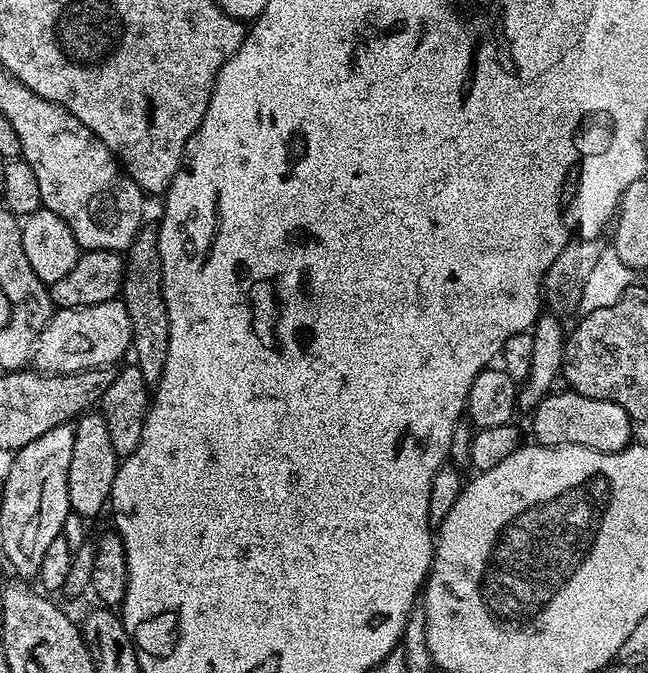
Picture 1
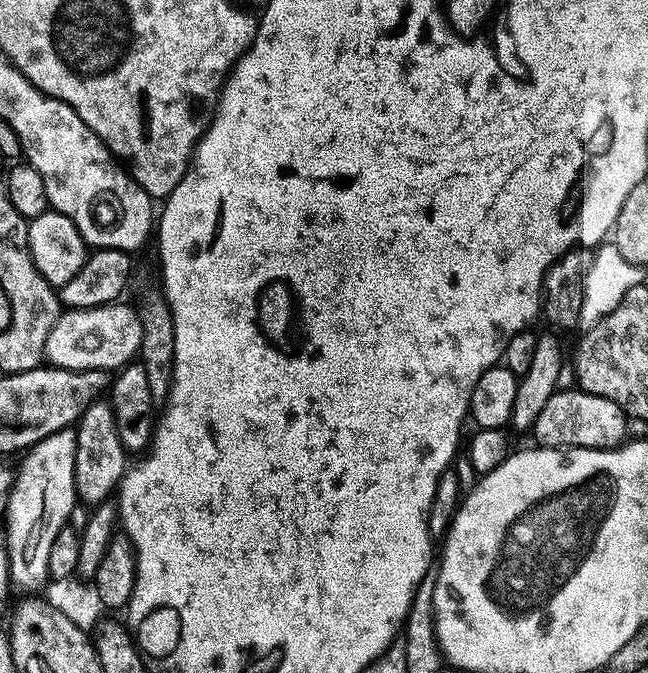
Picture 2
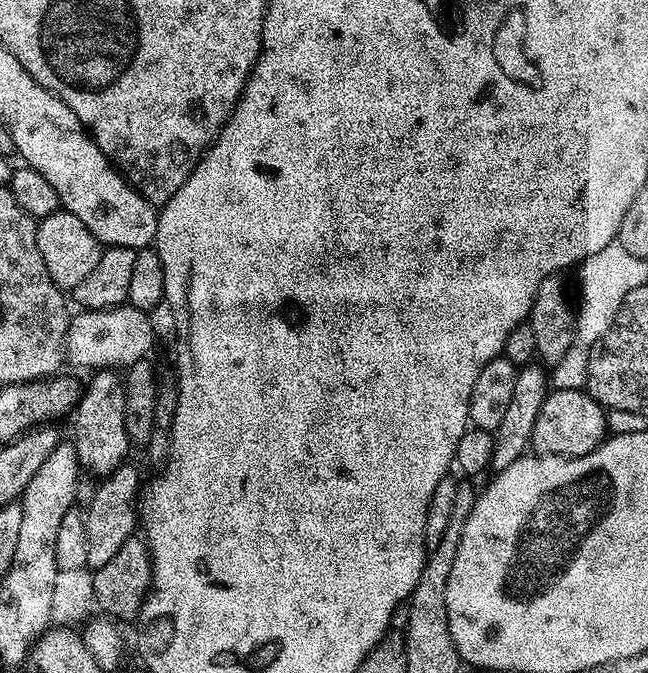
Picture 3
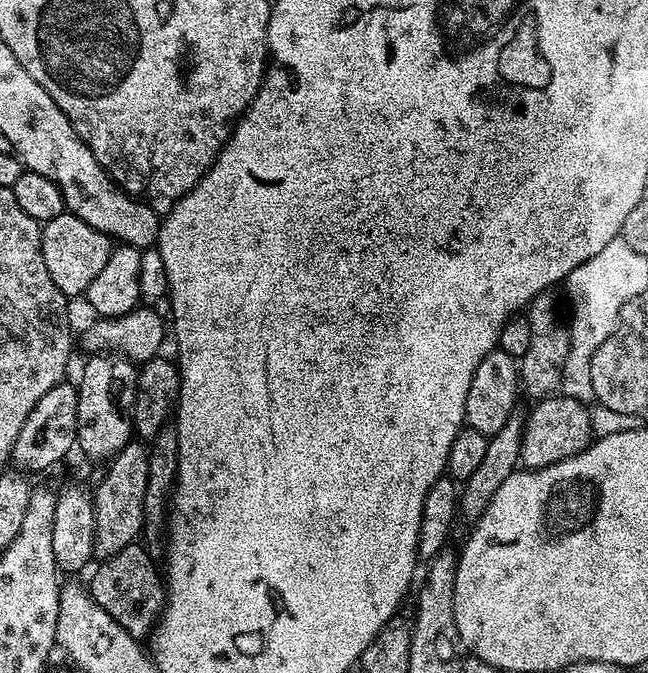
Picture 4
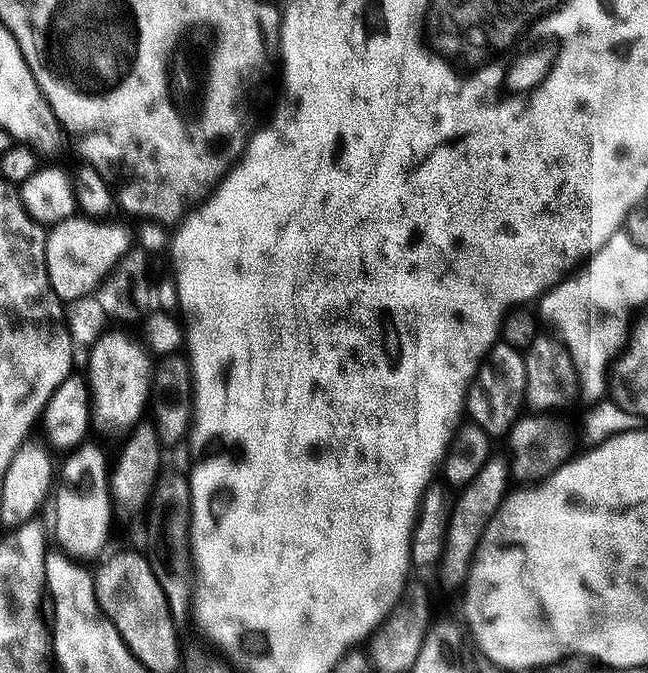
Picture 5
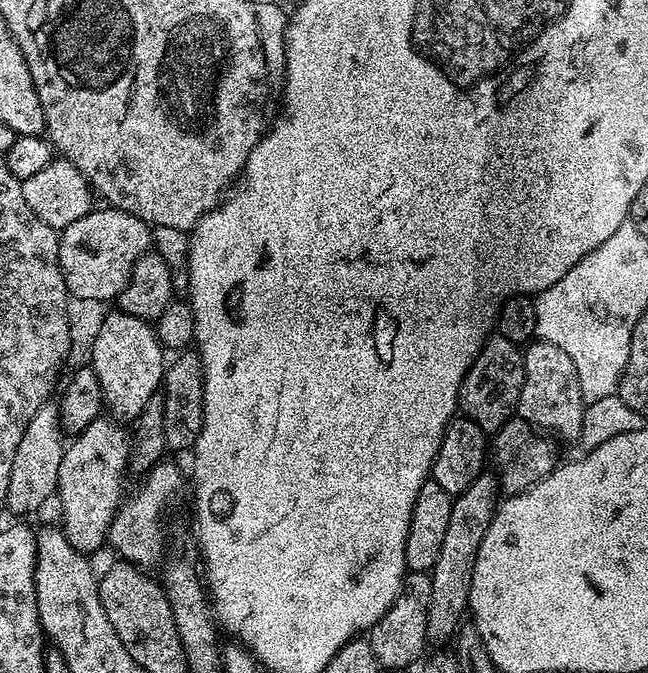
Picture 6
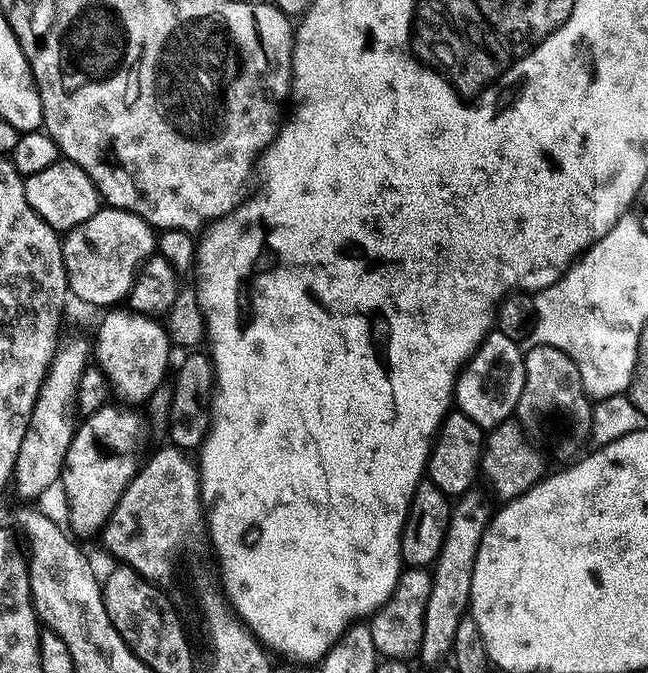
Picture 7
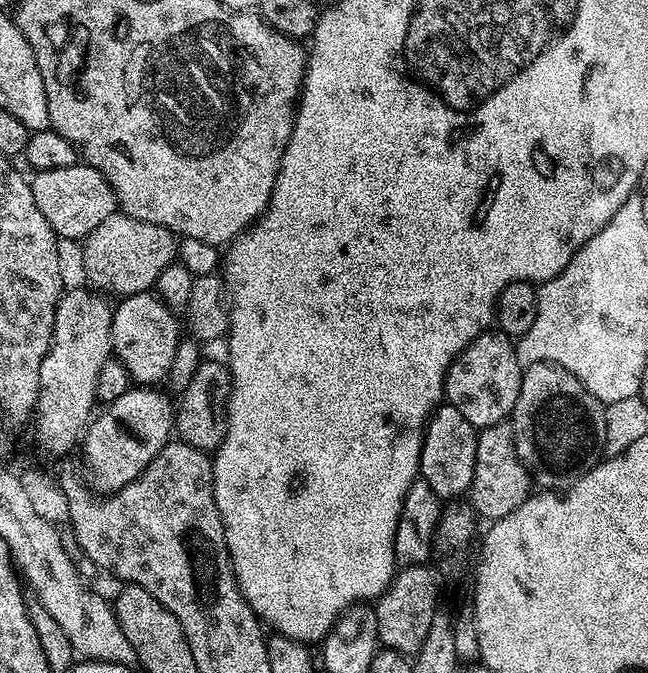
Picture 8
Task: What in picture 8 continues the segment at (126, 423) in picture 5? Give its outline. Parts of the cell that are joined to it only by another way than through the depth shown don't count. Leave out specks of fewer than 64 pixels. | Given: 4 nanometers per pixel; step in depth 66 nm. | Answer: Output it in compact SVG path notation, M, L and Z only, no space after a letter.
M151 291L123 297L113 307L112 351L115 359L126 366L133 385L156 386L167 377L174 362L174 350L182 339L182 324L176 321L176 316L177 313Z

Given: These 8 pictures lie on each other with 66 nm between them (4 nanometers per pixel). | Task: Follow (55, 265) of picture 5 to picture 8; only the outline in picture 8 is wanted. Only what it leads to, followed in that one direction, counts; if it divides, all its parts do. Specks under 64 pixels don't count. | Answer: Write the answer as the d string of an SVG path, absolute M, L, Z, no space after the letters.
M123 214L106 218L82 241L84 272L93 289L113 292L116 298L132 296L155 289L158 274L177 259L178 240L168 228L135 220Z

